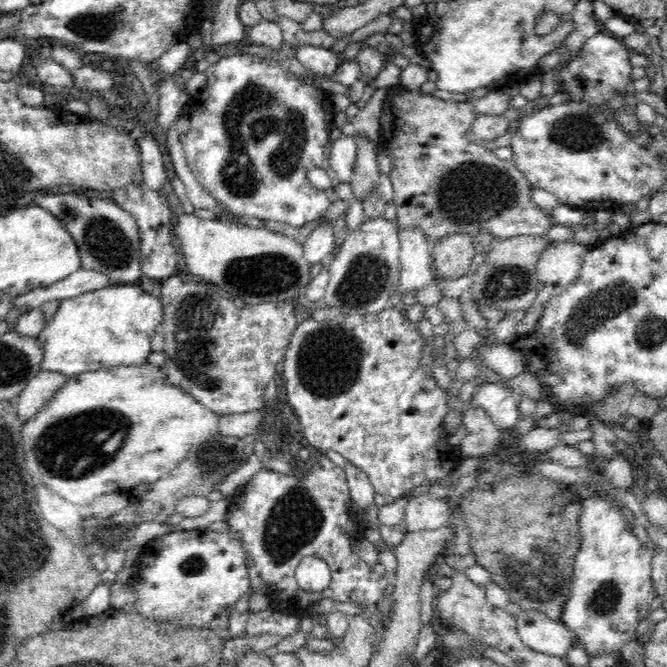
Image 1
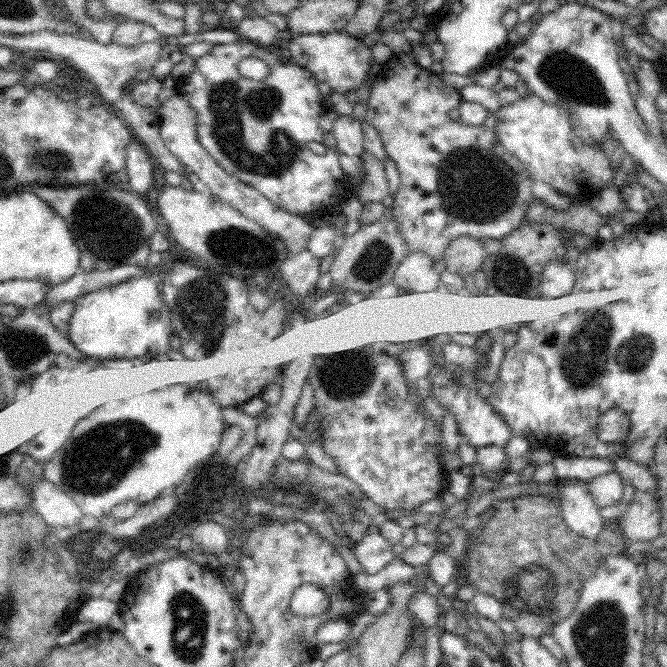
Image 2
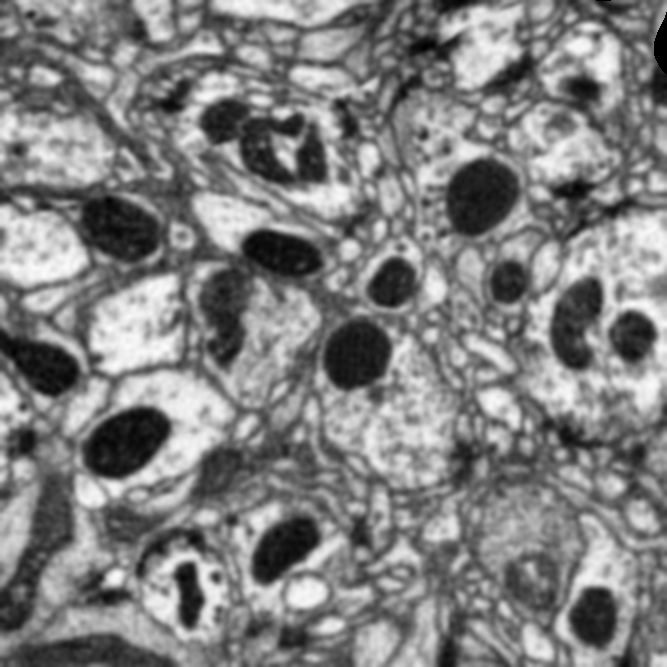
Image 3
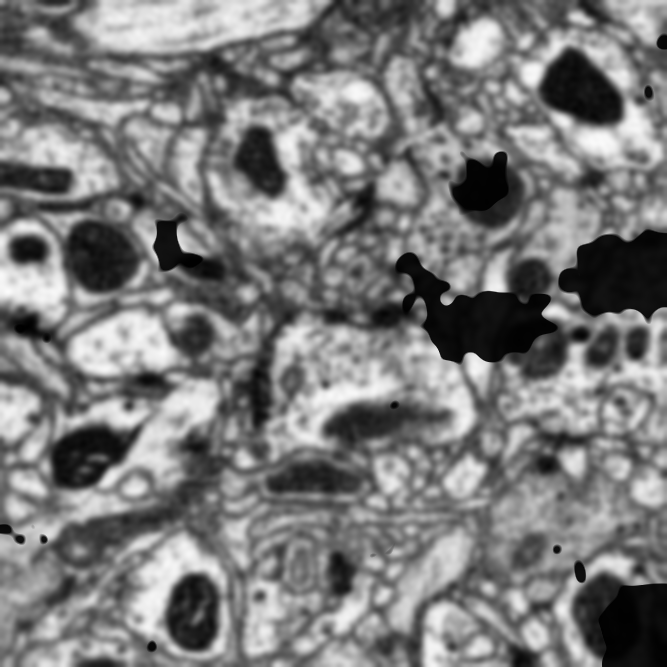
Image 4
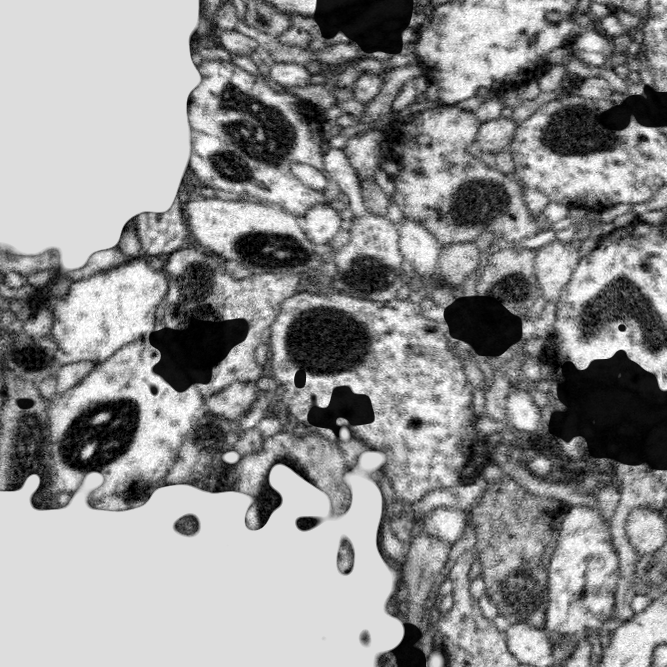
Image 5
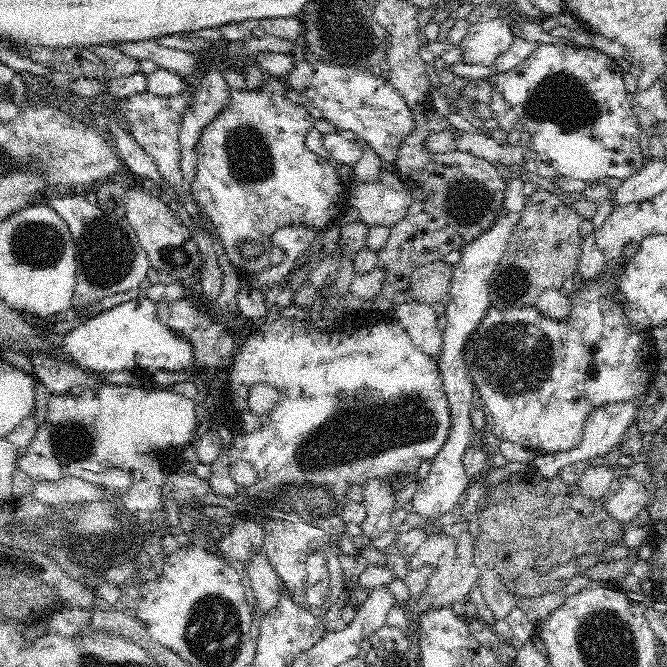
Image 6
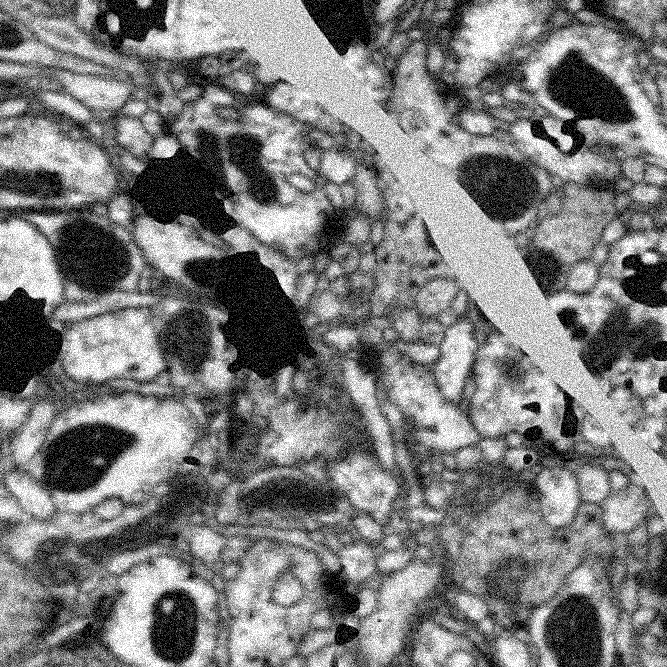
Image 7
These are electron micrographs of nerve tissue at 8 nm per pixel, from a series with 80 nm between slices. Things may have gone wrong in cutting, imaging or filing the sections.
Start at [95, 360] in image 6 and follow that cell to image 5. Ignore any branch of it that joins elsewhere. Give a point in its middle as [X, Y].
[99, 317]

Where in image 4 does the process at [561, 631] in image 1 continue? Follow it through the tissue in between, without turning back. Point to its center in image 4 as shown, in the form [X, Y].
[536, 635]

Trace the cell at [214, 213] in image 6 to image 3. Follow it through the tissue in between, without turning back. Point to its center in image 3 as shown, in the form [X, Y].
[292, 152]

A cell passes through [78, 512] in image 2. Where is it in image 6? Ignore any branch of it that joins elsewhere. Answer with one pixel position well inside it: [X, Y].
[41, 469]

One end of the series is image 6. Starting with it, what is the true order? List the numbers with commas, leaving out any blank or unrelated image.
6, 4, 7, 2, 3, 1, 5

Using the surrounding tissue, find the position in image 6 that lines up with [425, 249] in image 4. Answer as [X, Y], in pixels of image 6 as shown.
[399, 253]

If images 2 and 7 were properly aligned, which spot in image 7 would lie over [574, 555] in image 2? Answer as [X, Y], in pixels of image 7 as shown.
[551, 547]

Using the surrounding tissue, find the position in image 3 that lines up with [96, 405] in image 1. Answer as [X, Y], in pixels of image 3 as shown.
[138, 406]

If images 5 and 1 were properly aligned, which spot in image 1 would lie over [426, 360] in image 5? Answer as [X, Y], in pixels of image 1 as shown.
[411, 370]

